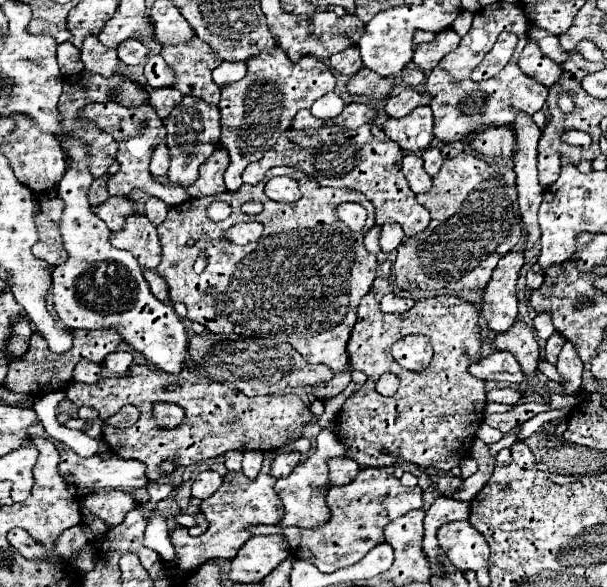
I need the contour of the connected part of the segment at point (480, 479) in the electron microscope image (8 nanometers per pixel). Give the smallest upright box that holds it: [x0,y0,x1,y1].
[457,472,489,500]

